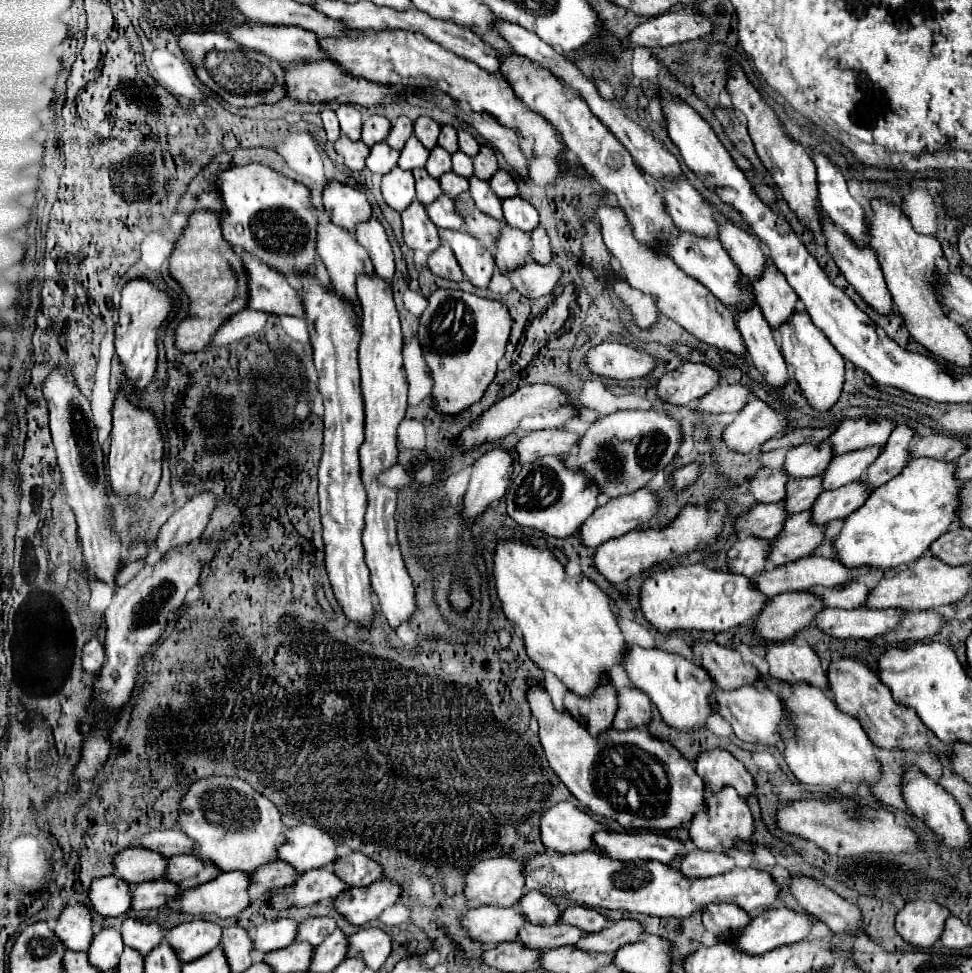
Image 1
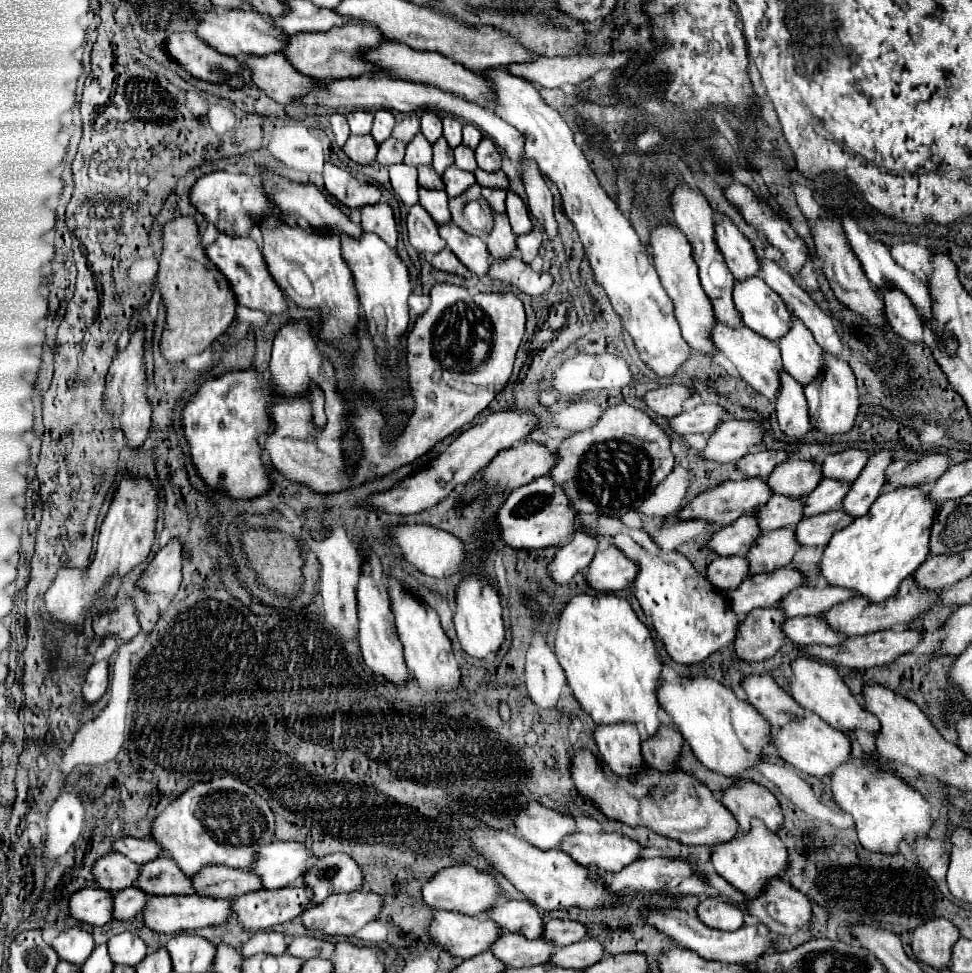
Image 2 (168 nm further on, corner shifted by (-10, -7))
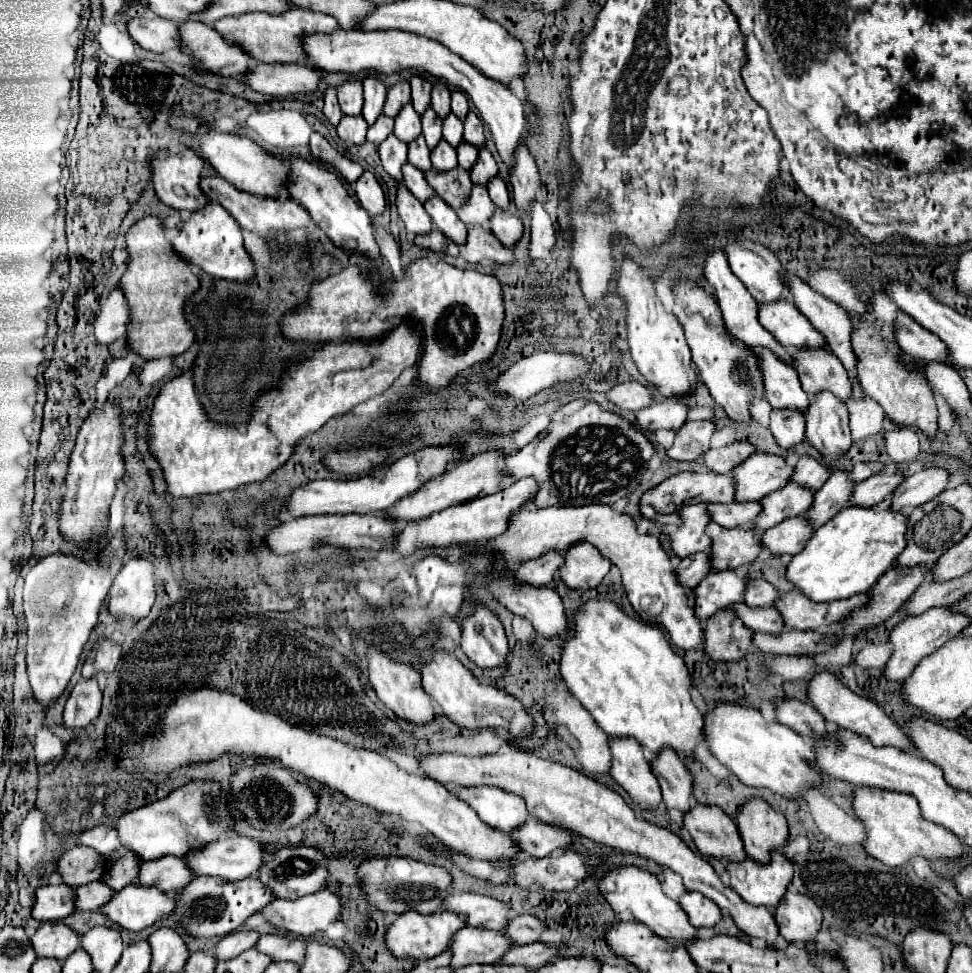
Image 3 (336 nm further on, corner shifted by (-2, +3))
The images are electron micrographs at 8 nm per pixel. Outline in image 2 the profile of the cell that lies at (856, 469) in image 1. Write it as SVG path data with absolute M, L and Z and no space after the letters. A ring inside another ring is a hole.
M824 478L818 488L804 500L804 516L822 514L842 506L842 498L848 494L852 482L840 482L834 478Z

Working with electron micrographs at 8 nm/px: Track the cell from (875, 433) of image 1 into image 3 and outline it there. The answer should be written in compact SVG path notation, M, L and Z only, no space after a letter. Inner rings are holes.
M802 456L796 462L794 472L788 482L798 484L810 492L816 492L818 488L822 488L822 484L828 480L828 476L830 476L830 472L826 470L826 466L822 466L818 460L814 460L810 456Z

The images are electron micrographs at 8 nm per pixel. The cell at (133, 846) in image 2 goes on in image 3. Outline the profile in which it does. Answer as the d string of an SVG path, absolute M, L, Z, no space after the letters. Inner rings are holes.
M94 826L90 830L84 830L78 836L78 842L82 846L94 848L102 856L106 856L106 852L112 852L114 848L120 846L118 844L118 834L114 832L114 828L108 828L108 826Z

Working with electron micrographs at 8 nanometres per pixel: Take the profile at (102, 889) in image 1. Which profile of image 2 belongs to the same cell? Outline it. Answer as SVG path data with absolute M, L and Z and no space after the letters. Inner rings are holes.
M84 888L72 894L70 914L92 926L104 926L114 920L114 896L104 888Z

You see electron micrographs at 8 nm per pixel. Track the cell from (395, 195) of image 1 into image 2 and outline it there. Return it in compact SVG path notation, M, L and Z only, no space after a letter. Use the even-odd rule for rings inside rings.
M398 164L398 166L390 166L390 184L394 188L394 192L398 194L398 198L404 202L404 206L414 206L418 204L418 174L416 168Z

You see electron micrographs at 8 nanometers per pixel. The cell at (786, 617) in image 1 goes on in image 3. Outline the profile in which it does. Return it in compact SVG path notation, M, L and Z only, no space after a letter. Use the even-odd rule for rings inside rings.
M718 610L704 626L704 652L714 662L732 662L746 656L750 648L750 628L730 612Z

